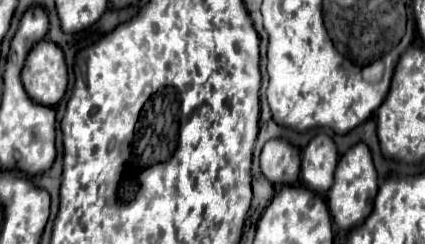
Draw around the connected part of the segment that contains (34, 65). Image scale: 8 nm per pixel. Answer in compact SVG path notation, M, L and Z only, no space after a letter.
M48 39L36 43L24 63L22 83L30 99L34 99L36 103L48 107L58 105L68 87L62 49Z

